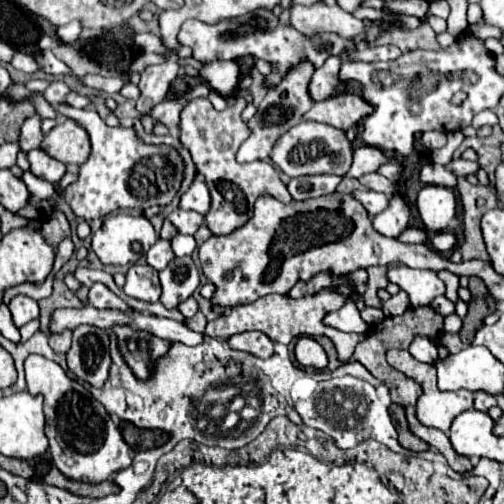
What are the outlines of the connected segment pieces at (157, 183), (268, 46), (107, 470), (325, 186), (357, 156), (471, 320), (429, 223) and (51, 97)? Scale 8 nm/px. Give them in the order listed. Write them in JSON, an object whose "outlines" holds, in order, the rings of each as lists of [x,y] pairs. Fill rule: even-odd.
{"outlines":[[[[57,104],[53,108],[85,126],[91,138],[89,160],[79,166],[77,180],[65,188],[65,202],[71,206],[75,216],[95,220],[119,208],[167,206],[177,196],[185,176],[185,162],[173,146],[145,144],[133,128],[111,128],[91,110],[77,110],[65,104]]],[[[261,10],[257,14],[245,14],[241,18],[223,20],[219,24],[205,24],[201,20],[187,20],[179,30],[179,42],[191,46],[193,58],[199,62],[215,60],[215,58],[217,60],[219,58],[221,60],[223,58],[239,58],[245,54],[267,60],[271,64],[271,72],[265,76],[265,82],[263,82],[263,86],[267,90],[277,86],[277,82],[281,82],[281,78],[285,78],[285,74],[289,70],[293,70],[293,66],[297,66],[297,62],[309,60],[309,62],[313,62],[315,68],[319,68],[329,56],[339,56],[345,50],[355,50],[353,40],[341,38],[339,34],[333,34],[333,32],[305,36],[305,34],[297,32],[293,26],[281,24],[279,16],[275,16],[271,10]]],[[[31,354],[25,360],[27,390],[31,394],[43,394],[45,398],[45,434],[49,438],[49,450],[55,466],[73,480],[103,482],[115,472],[131,466],[131,448],[123,440],[117,424],[107,410],[97,402],[87,388],[69,378],[67,372],[53,360]]],[[[299,176],[291,178],[287,184],[287,190],[293,200],[305,200],[305,198],[317,198],[335,192],[337,184],[341,182],[339,176]]],[[[361,146],[361,148],[357,148],[353,152],[353,166],[351,166],[351,170],[345,176],[349,176],[349,178],[361,178],[363,174],[377,172],[377,168],[381,164],[387,164],[387,162],[397,162],[397,160],[385,156],[379,148]]],[[[469,278],[469,292],[471,292],[471,300],[469,300],[469,312],[463,318],[463,328],[459,332],[461,340],[465,346],[469,346],[475,338],[475,332],[481,328],[485,316],[495,312],[495,300],[489,294],[485,282],[481,282],[481,278]]],[[[423,186],[423,188],[419,190],[417,208],[419,208],[421,220],[423,220],[423,224],[425,224],[423,232],[427,232],[427,238],[429,238],[429,232],[447,230],[449,222],[455,218],[455,206],[457,206],[457,200],[455,200],[455,194],[453,194],[451,188],[445,188],[445,186]]],[[[51,82],[45,92],[43,92],[43,98],[49,102],[49,104],[57,104],[61,102],[69,92],[69,86],[65,82]]]]}

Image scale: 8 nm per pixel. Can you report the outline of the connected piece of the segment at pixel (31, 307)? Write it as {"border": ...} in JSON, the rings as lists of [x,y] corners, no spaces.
{"border":[[[23,294],[13,296],[11,302],[9,302],[9,308],[11,308],[13,320],[15,320],[15,324],[17,324],[19,328],[39,316],[39,306],[37,306],[37,302],[35,302],[33,298],[29,298],[29,296],[23,296]]]}

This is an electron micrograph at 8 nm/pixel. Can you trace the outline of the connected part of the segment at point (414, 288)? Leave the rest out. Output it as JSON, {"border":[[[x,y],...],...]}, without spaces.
{"border":[[[393,266],[387,270],[387,280],[407,292],[411,306],[427,306],[433,302],[433,298],[445,294],[445,284],[433,270]]]}

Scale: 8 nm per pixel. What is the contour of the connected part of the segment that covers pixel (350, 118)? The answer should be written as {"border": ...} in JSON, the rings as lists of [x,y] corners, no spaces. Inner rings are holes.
{"border":[[[343,94],[331,100],[315,102],[309,112],[303,116],[305,120],[315,120],[315,122],[325,122],[341,130],[349,130],[355,126],[361,118],[369,116],[373,108],[357,94]]]}

